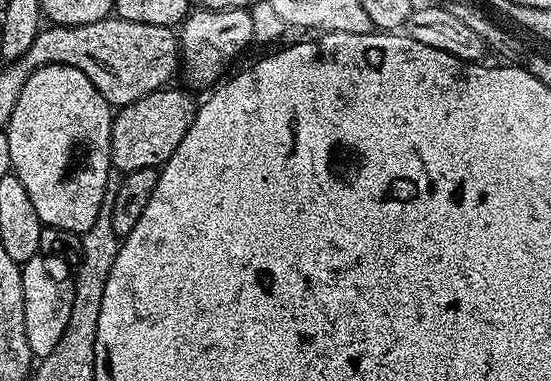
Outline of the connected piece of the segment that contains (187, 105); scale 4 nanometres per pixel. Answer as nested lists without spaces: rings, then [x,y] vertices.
[[[170,90],[153,91],[148,93],[148,97],[140,97],[140,101],[132,101],[132,105],[117,108],[110,138],[110,161],[114,169],[123,173],[149,167],[160,169],[168,161],[168,157],[176,153],[176,145],[184,141],[184,133],[188,133],[194,120],[196,99],[189,95],[191,94],[189,90],[186,90],[187,92]]]

